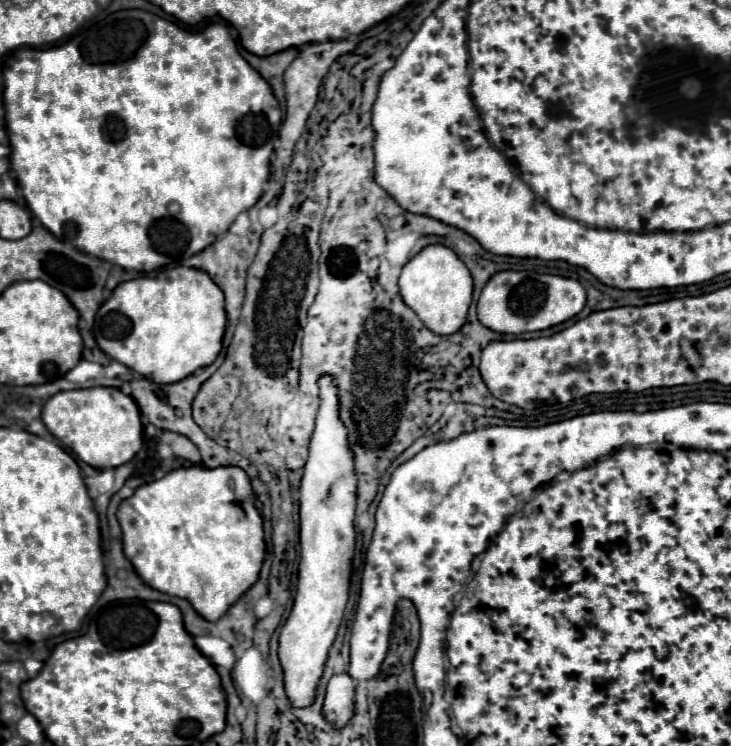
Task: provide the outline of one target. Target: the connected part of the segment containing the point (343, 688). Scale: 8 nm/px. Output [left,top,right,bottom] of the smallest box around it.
[322,674,354,730]

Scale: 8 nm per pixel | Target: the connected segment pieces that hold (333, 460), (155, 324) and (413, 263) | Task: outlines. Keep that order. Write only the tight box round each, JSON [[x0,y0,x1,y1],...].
[[278,374,358,708],[94,266,226,384],[400,244,472,334]]

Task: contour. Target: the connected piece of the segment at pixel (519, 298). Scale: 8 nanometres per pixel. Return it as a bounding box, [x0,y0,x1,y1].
[478,270,586,334]

